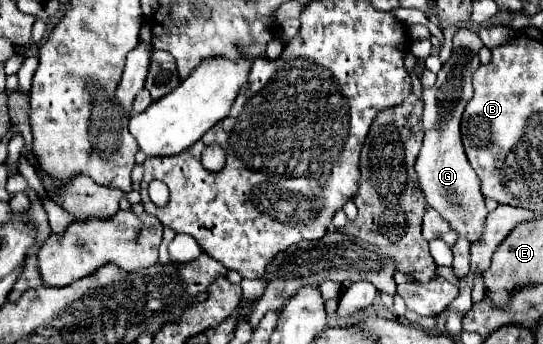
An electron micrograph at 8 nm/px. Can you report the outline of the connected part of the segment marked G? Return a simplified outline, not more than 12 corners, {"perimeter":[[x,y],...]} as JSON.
{"perimeter":[[477,33],[423,89],[415,163],[427,207],[469,239],[489,211],[459,125],[481,65]]}

